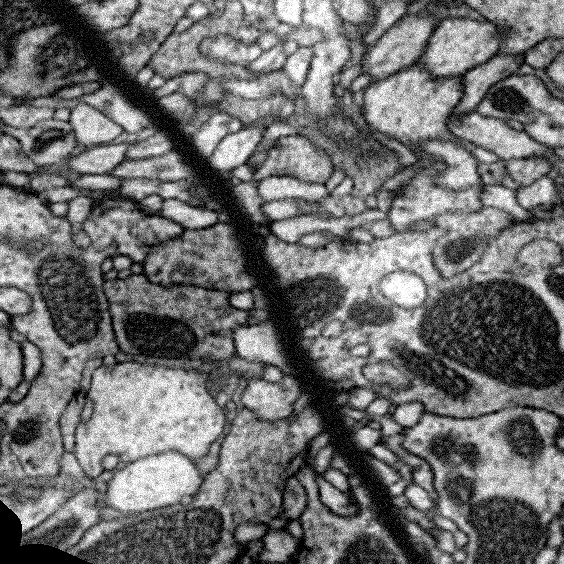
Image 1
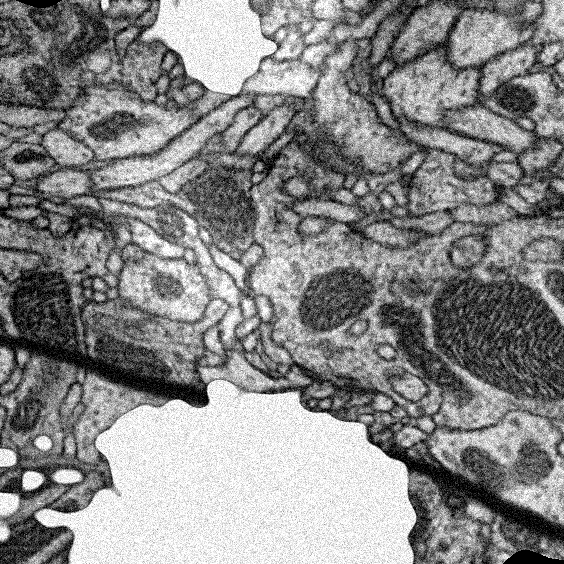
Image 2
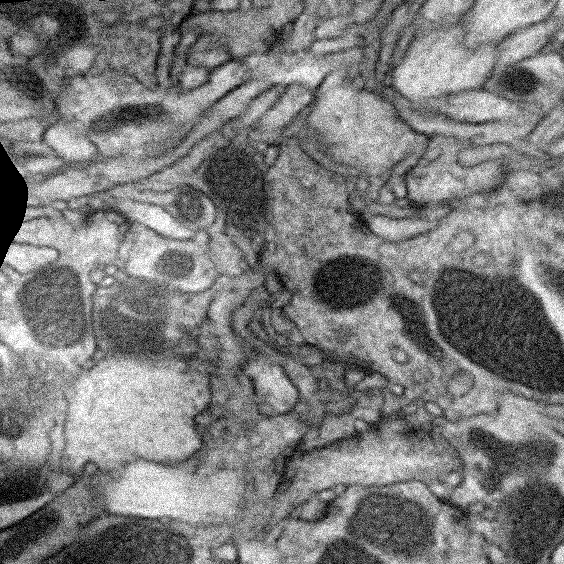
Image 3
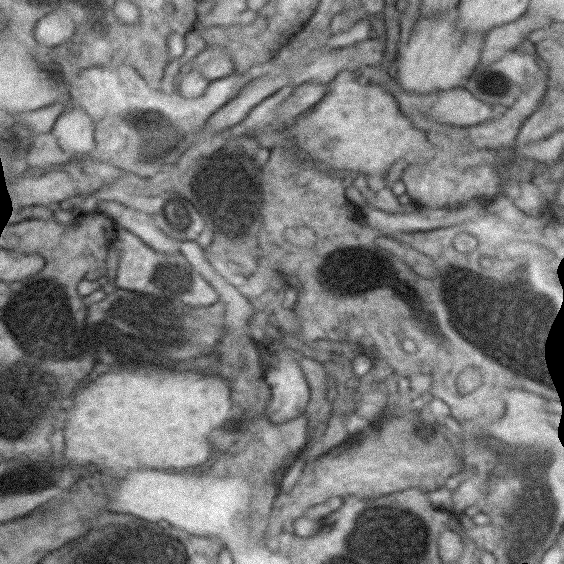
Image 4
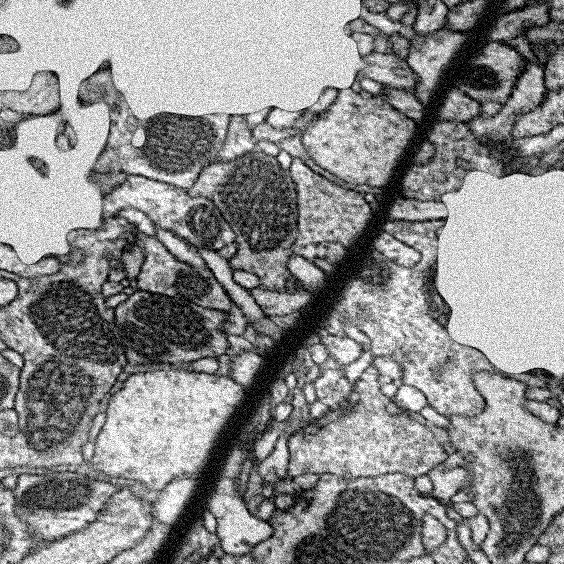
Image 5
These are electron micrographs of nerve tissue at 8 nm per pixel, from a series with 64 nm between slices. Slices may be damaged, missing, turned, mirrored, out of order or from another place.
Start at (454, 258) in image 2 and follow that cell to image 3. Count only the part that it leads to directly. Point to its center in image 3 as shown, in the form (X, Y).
(461, 242)

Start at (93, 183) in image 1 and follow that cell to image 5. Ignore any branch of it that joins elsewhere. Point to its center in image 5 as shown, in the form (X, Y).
(184, 252)

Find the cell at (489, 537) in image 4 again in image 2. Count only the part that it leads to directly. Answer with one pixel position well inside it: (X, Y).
(476, 510)

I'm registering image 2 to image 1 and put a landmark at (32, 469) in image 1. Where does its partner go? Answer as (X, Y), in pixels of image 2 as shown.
(31, 458)

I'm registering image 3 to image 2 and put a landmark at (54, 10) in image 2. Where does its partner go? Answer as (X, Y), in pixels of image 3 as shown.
(31, 10)

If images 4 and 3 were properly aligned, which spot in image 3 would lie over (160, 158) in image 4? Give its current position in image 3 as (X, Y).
(170, 151)

